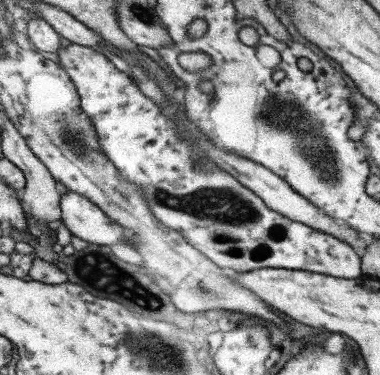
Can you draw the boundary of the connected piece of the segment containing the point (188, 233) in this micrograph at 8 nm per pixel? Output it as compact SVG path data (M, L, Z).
M69 43L65 47L59 47L57 59L77 89L79 107L93 125L103 157L115 167L119 177L139 187L141 195L145 195L143 201L147 203L147 209L159 223L181 233L181 237L193 249L201 251L215 267L227 269L229 273L249 273L267 267L309 271L329 275L335 279L363 277L359 255L349 243L343 243L333 235L321 233L309 225L303 225L277 211L271 211L269 207L263 205L259 197L255 197L249 189L241 187L241 183L229 177L225 171L219 171L217 167L211 169L207 163L197 165L197 153L191 149L189 143L183 143L173 121L167 119L161 113L161 109L135 87L133 79L127 73L117 71L109 63L109 59L103 57L103 53L97 53L95 49L83 45Z

